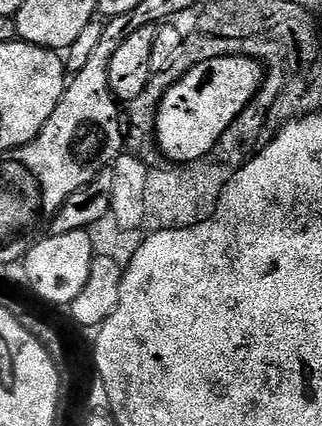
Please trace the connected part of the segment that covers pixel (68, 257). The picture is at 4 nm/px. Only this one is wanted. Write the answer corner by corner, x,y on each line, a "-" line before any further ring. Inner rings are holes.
86,230
82,232
66,232
65,234
44,235
36,239
31,249
21,261
23,272
27,275
27,284
47,304
63,304
69,306
77,294
89,282
89,266
96,255

